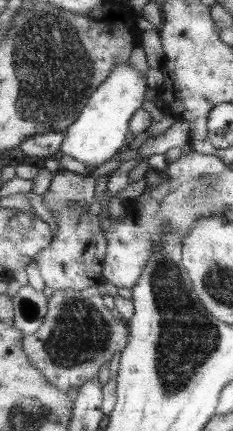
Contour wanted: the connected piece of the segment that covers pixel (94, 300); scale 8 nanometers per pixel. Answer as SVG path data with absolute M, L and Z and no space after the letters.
M93 285L81 290L54 290L48 298L48 312L40 329L25 336L23 346L30 361L52 384L66 392L85 385L98 375L99 369L107 365L115 353L122 353L128 345L127 335L130 335L130 329L113 317Z

